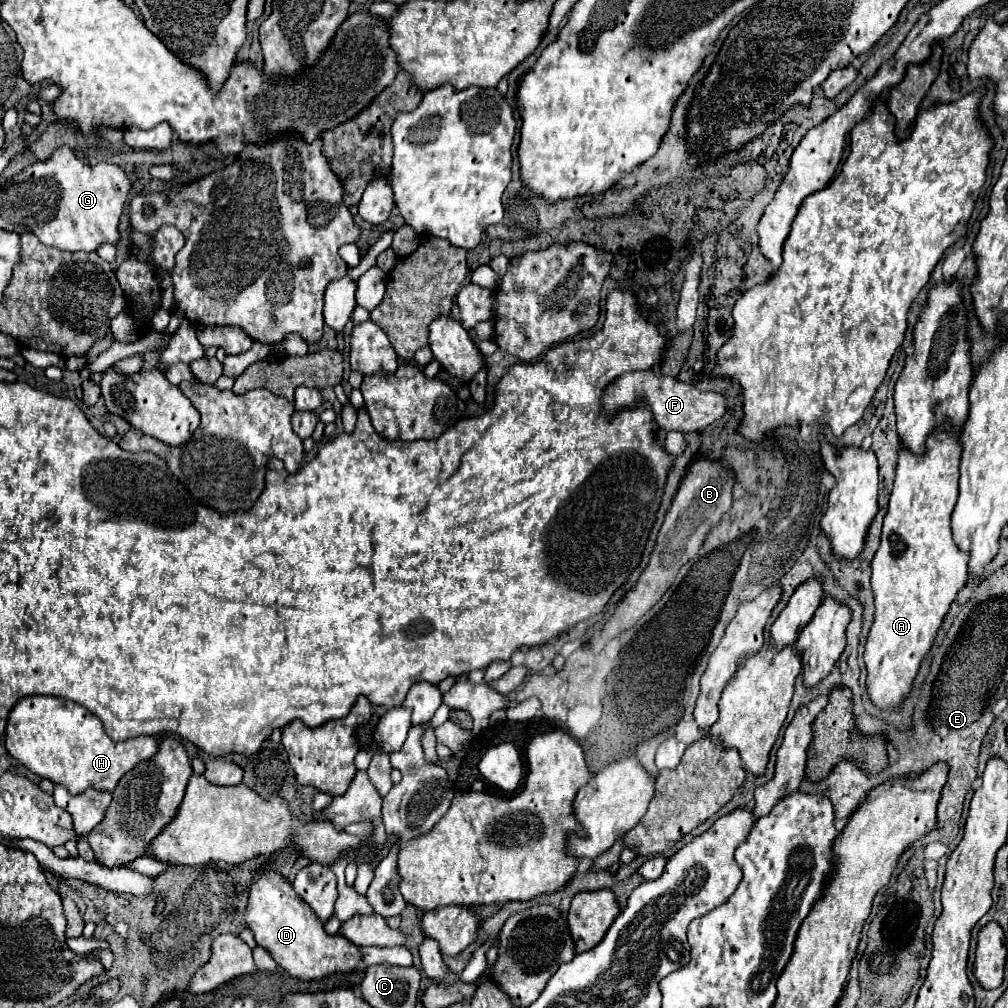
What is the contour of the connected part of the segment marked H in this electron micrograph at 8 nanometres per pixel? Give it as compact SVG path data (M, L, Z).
M36 695L24 697L12 709L6 729L6 749L32 773L64 785L70 793L82 793L88 787L112 791L124 773L158 751L158 739L140 735L114 743L104 733L102 721L88 709L68 699Z

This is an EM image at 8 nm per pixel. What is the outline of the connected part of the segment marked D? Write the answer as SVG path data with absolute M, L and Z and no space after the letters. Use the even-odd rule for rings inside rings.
M264 869L256 873L250 885L250 901L246 909L248 927L254 931L254 939L264 947L274 961L288 971L292 977L312 981L322 979L330 973L346 973L360 965L360 947L350 943L346 937L326 933L322 921L304 903L292 885L276 871Z

